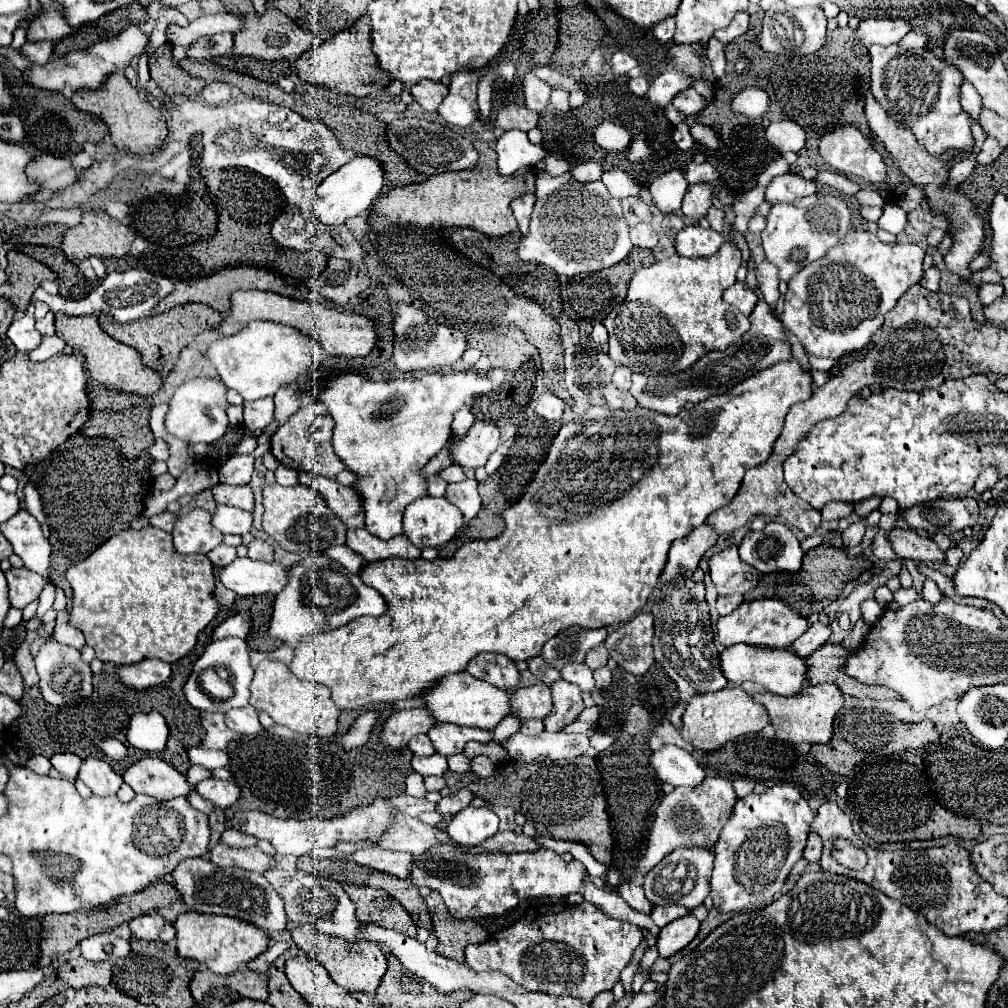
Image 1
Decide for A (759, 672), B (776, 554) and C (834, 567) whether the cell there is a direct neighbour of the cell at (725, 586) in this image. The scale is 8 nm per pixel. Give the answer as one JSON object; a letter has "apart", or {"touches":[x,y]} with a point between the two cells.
{"A":"apart","B":{"touches":[747,563]},"C":{"touches":[756,585]}}

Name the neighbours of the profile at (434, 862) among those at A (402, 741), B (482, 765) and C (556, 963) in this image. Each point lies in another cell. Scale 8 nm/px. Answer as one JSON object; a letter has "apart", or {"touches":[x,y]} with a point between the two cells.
{"A":"apart","B":"apart","C":{"touches":[611,916]}}

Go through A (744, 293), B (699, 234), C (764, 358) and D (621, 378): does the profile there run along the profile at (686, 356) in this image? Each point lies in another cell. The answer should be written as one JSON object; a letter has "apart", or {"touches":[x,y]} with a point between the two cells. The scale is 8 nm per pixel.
{"A":{"touches":[733,305]},"B":{"touches":[701,256]},"C":{"touches":[699,358]},"D":{"touches":[627,367]}}

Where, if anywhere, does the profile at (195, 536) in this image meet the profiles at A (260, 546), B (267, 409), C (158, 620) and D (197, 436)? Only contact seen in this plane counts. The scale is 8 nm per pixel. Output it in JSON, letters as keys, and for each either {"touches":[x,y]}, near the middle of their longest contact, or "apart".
{"A":"apart","B":"apart","C":{"touches":[182,553]},"D":"apart"}

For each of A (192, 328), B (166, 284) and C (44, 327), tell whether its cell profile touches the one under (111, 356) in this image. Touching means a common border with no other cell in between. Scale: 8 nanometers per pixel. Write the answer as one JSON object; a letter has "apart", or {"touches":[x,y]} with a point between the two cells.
{"A":{"touches":[128,345]},"B":{"touches":[75,315]},"C":{"touches":[54,323]}}

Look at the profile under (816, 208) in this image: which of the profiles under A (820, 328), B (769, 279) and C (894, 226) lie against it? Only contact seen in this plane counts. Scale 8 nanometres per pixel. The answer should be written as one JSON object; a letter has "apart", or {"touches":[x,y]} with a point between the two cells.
{"A":{"touches":[821,257]},"B":{"touches":[775,267]},"C":"apart"}

